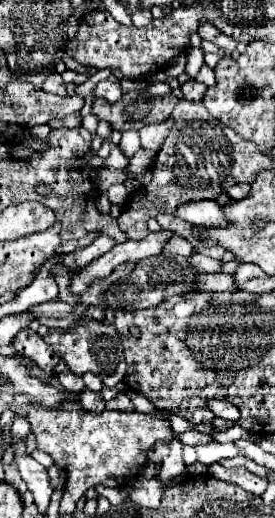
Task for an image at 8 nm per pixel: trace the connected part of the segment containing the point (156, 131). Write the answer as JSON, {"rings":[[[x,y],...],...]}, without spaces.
{"rings":[[[166,119],[162,123],[156,123],[156,125],[146,125],[142,127],[138,133],[140,133],[140,141],[142,141],[142,147],[148,149],[148,151],[158,151],[164,143],[164,139],[170,135],[170,131],[174,129],[174,119]]]}

